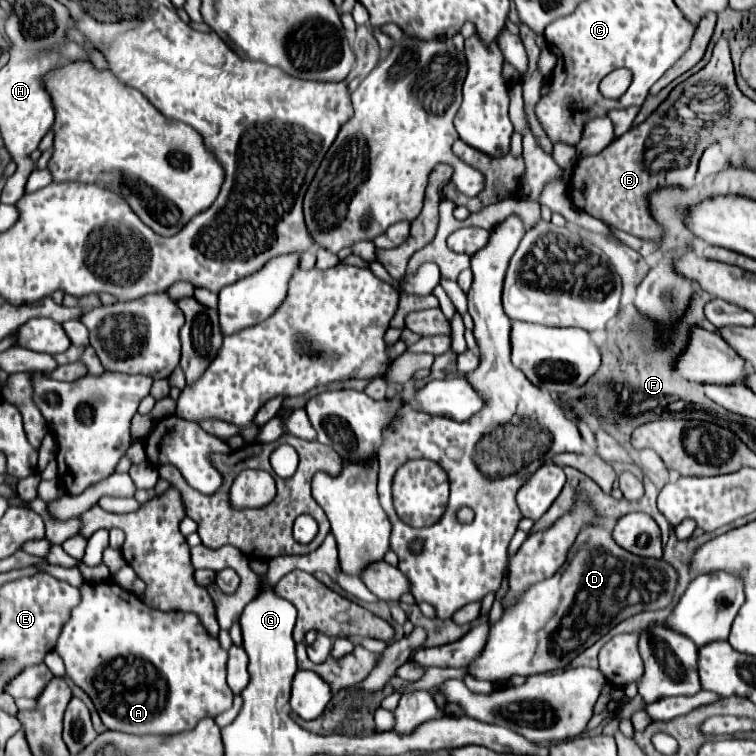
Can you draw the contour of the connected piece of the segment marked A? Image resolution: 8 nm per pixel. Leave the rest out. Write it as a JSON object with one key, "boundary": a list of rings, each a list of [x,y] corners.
{"boundary":[[[86,582],[80,588],[80,604],[74,606],[74,610],[70,610],[70,618],[64,622],[62,634],[56,642],[54,652],[60,654],[60,658],[64,660],[66,666],[66,676],[80,686],[90,700],[94,702],[104,726],[108,730],[118,730],[118,732],[126,732],[126,734],[178,734],[178,732],[186,732],[192,730],[200,718],[210,716],[216,718],[220,712],[228,710],[232,706],[232,690],[226,684],[226,660],[228,660],[228,652],[224,652],[220,648],[220,642],[212,636],[208,636],[208,632],[204,630],[204,626],[200,624],[200,620],[194,614],[184,614],[184,612],[162,612],[162,610],[154,610],[148,608],[136,594],[120,588],[116,582],[100,582],[100,584],[92,584]]]}

